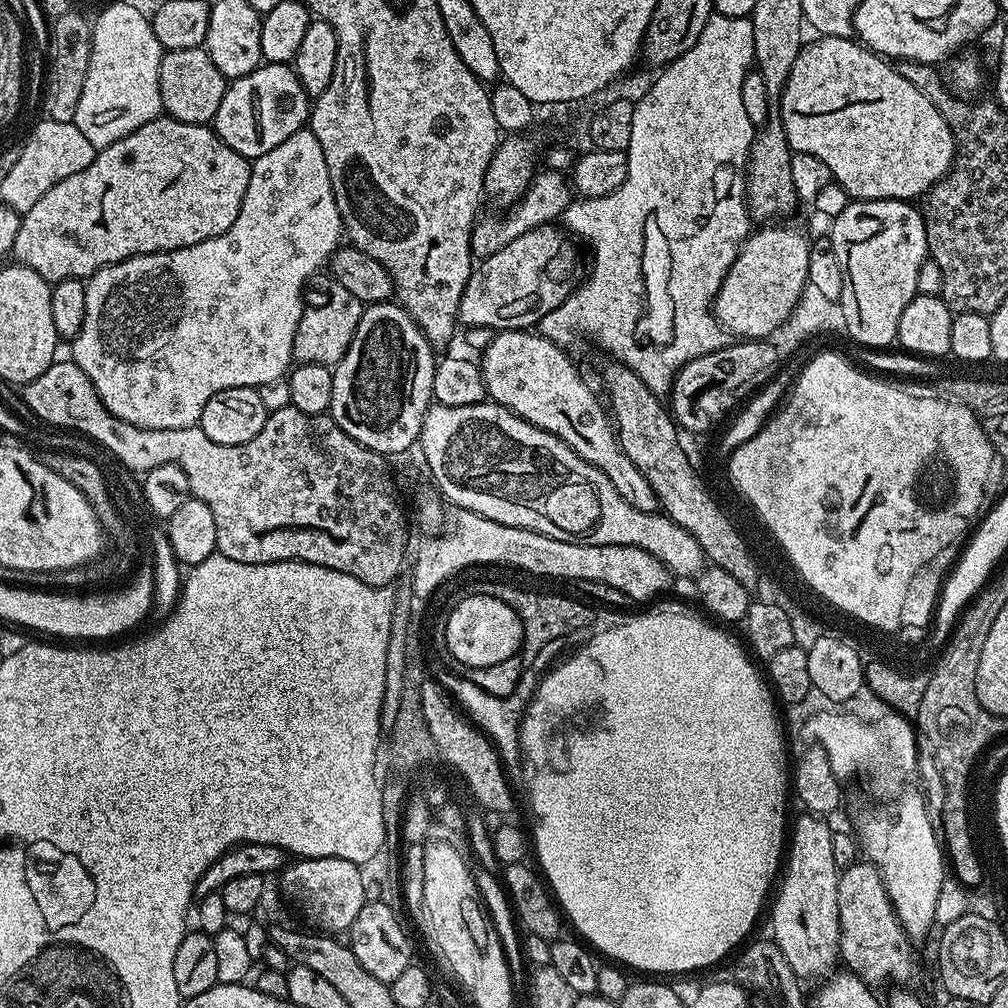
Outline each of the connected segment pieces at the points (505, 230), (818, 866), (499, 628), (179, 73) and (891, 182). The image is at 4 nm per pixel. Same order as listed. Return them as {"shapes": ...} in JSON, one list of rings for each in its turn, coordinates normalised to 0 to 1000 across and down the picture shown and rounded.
{"shapes":[[[[536,169],[529,174],[519,194],[503,207],[500,215],[477,213],[468,223],[468,253],[479,256],[498,248],[502,240],[510,240],[514,232],[522,232],[526,226],[555,219],[569,197],[569,188],[564,176],[556,169]]],[[[796,808],[798,810],[789,811],[788,816],[784,821],[784,836],[780,841],[780,856],[776,861],[776,872],[772,877],[772,884],[769,886],[768,892],[764,897],[764,905],[766,901],[766,925],[764,925],[765,932],[769,933],[772,942],[776,942],[776,946],[780,950],[780,954],[784,954],[784,958],[788,962],[788,966],[795,974],[802,974],[802,972],[810,972],[809,974],[816,973],[818,970],[826,967],[830,963],[831,953],[833,952],[833,920],[831,919],[831,875],[833,874],[833,865],[827,855],[827,846],[823,831],[827,824],[826,818],[820,817],[820,813],[814,812],[813,809]]],[[[460,591],[448,603],[448,610],[440,619],[439,638],[447,644],[450,653],[463,663],[494,661],[502,653],[512,651],[520,637],[520,626],[514,609],[502,597],[482,591]]],[[[200,46],[188,50],[166,50],[157,65],[157,89],[161,93],[163,111],[177,121],[209,124],[216,113],[216,105],[220,105],[220,97],[226,84],[227,80],[216,69],[216,65],[212,65],[208,54]]],[[[813,36],[807,44],[802,42],[795,47],[792,58],[788,58],[788,69],[784,69],[784,73],[780,77],[780,85],[774,94],[772,106],[774,106],[772,114],[778,126],[782,146],[786,148],[787,152],[806,153],[817,161],[822,166],[826,180],[833,183],[835,188],[845,198],[908,199],[910,196],[916,195],[921,188],[926,187],[940,172],[944,165],[944,158],[948,155],[946,133],[935,117],[933,110],[925,104],[923,97],[914,93],[902,79],[895,77],[895,73],[878,57],[870,56],[864,48],[859,48],[848,39],[839,36]]]]}

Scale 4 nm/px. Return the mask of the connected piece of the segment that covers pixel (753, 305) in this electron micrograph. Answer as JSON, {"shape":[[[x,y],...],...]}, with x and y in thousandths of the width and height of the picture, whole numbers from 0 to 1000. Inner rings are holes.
{"shape":[[[766,220],[761,224],[745,231],[742,237],[734,243],[734,251],[728,256],[716,284],[712,288],[710,297],[706,300],[706,308],[719,330],[730,335],[762,335],[778,321],[793,300],[798,286],[803,282],[802,265],[804,264],[804,235],[794,226],[786,222],[774,222],[778,220]]]}

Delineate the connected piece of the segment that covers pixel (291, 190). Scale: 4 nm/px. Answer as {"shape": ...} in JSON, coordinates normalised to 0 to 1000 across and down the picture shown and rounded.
{"shape":[[[303,125],[297,127],[295,131],[288,133],[288,137],[284,137],[284,141],[280,141],[280,145],[272,145],[272,149],[268,149],[268,153],[260,153],[255,159],[249,160],[249,165],[248,185],[244,185],[244,196],[240,196],[240,208],[236,208],[236,216],[232,216],[232,224],[228,224],[228,228],[224,228],[220,232],[216,232],[204,240],[196,240],[192,244],[185,244],[177,248],[169,248],[168,250],[154,250],[153,252],[145,252],[144,254],[130,254],[128,258],[122,258],[116,262],[98,266],[94,272],[86,275],[85,315],[81,319],[81,327],[75,332],[74,337],[70,338],[69,345],[71,345],[71,349],[69,349],[69,353],[70,356],[74,357],[75,362],[83,368],[85,375],[89,375],[89,379],[93,379],[93,387],[97,387],[97,395],[105,403],[105,407],[109,407],[109,411],[113,411],[119,417],[123,417],[127,421],[132,421],[138,425],[144,425],[145,427],[177,427],[178,425],[195,424],[198,419],[200,407],[204,407],[204,399],[208,399],[208,395],[212,395],[212,391],[216,391],[220,387],[228,387],[229,385],[261,386],[261,381],[270,381],[278,372],[281,374],[283,370],[287,368],[288,362],[291,360],[290,344],[292,343],[292,331],[296,327],[296,319],[300,315],[304,305],[304,299],[302,299],[302,285],[305,284],[306,277],[308,277],[320,262],[322,265],[322,263],[328,259],[329,253],[333,250],[333,247],[338,245],[339,239],[343,234],[341,221],[335,212],[335,200],[331,200],[331,188],[327,185],[327,171],[323,169],[323,155],[319,153],[319,145],[315,145],[315,137],[312,137],[309,126]]]}

